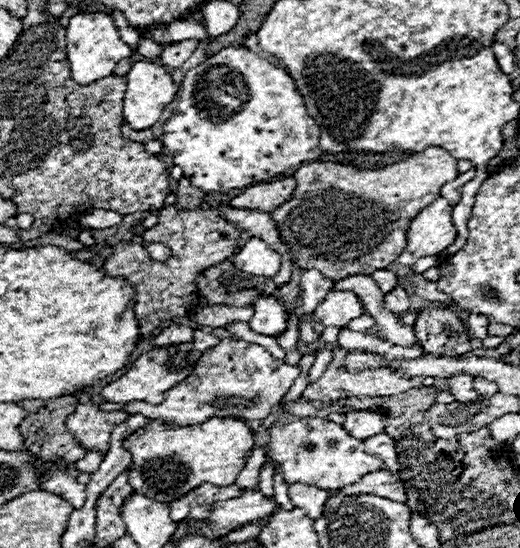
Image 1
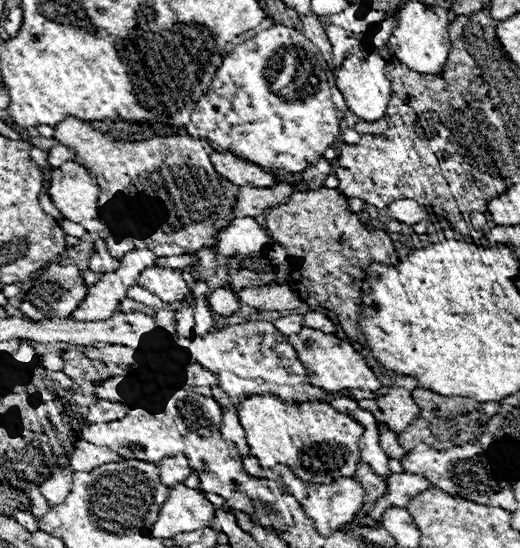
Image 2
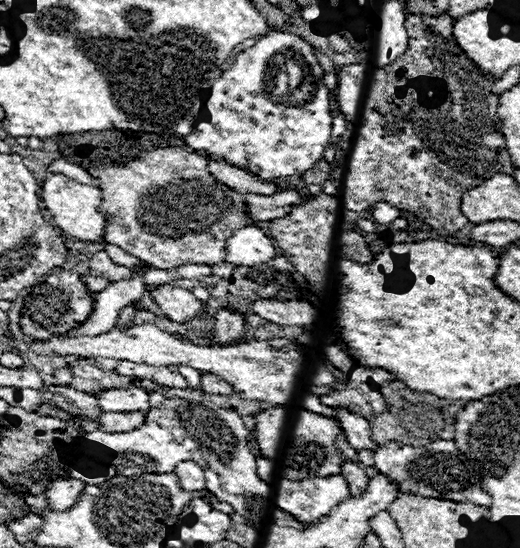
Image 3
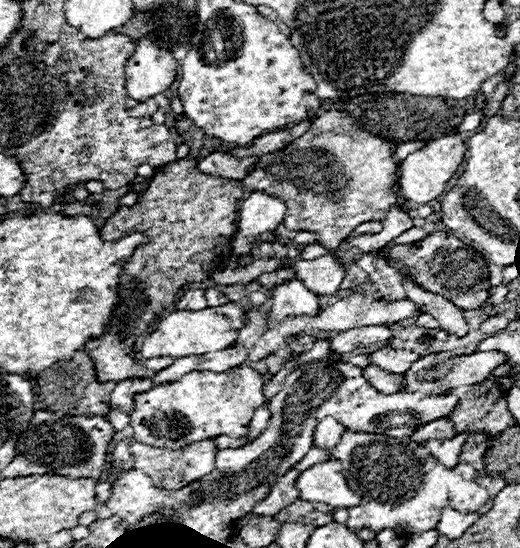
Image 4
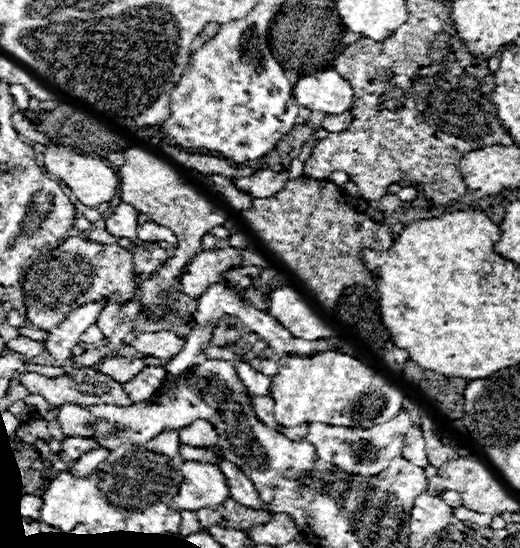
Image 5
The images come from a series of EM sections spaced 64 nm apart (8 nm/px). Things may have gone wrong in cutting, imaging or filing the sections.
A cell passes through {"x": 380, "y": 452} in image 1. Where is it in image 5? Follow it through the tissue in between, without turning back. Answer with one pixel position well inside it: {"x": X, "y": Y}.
{"x": 143, "y": 388}

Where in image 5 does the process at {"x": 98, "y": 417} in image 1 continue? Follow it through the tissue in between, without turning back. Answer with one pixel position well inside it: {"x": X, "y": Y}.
{"x": 306, "y": 245}

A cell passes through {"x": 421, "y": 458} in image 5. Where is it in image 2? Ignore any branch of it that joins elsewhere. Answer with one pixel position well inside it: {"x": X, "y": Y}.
{"x": 374, "y": 487}

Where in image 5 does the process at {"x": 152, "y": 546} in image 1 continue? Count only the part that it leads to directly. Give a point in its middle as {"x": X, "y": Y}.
{"x": 370, "y": 452}

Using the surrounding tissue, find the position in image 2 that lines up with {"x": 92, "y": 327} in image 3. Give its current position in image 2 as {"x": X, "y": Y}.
{"x": 90, "y": 314}

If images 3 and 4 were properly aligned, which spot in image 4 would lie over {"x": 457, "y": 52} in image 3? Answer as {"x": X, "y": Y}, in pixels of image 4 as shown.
{"x": 15, "y": 27}

